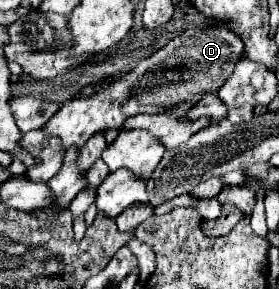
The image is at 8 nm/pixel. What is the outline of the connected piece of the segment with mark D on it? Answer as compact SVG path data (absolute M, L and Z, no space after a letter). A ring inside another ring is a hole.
M198 24L186 28L164 48L140 60L120 82L110 84L90 98L76 96L64 102L44 126L46 136L58 136L64 148L76 146L80 150L90 136L108 128L120 130L120 124L138 112L158 112L162 104L196 104L206 92L216 90L228 78L230 66L236 64L242 50L242 40L224 26Z

